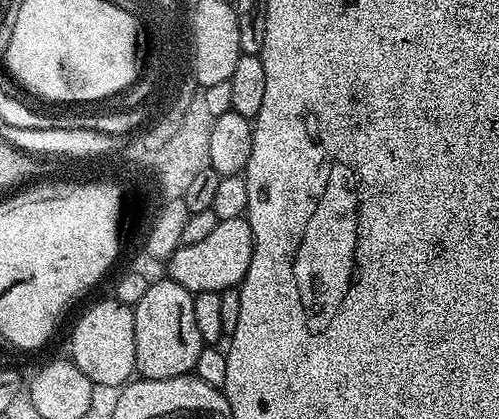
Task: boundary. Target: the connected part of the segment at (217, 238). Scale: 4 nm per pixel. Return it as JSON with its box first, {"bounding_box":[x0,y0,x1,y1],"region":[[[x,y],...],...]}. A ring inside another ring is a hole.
{"bounding_box":[168,216,252,294],"region":[[[245,216],[236,220],[215,221],[212,232],[204,240],[187,242],[168,260],[168,276],[176,284],[183,286],[189,294],[200,292],[221,292],[237,287],[252,264],[252,228]]]}

